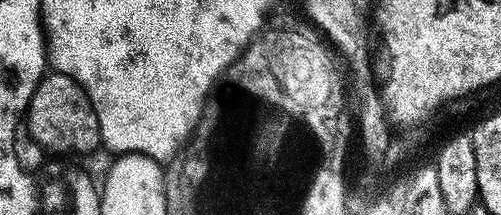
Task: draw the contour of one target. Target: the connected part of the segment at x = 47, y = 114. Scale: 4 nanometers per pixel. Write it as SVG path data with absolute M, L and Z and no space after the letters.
M55 71L45 72L44 78L40 80L30 99L30 104L32 104L32 133L36 133L34 140L44 141L48 149L69 149L73 155L80 155L80 153L92 153L96 148L98 150L101 148L98 119L94 115L92 105L88 102L88 96L84 94L77 81L70 79L70 75L62 75Z

